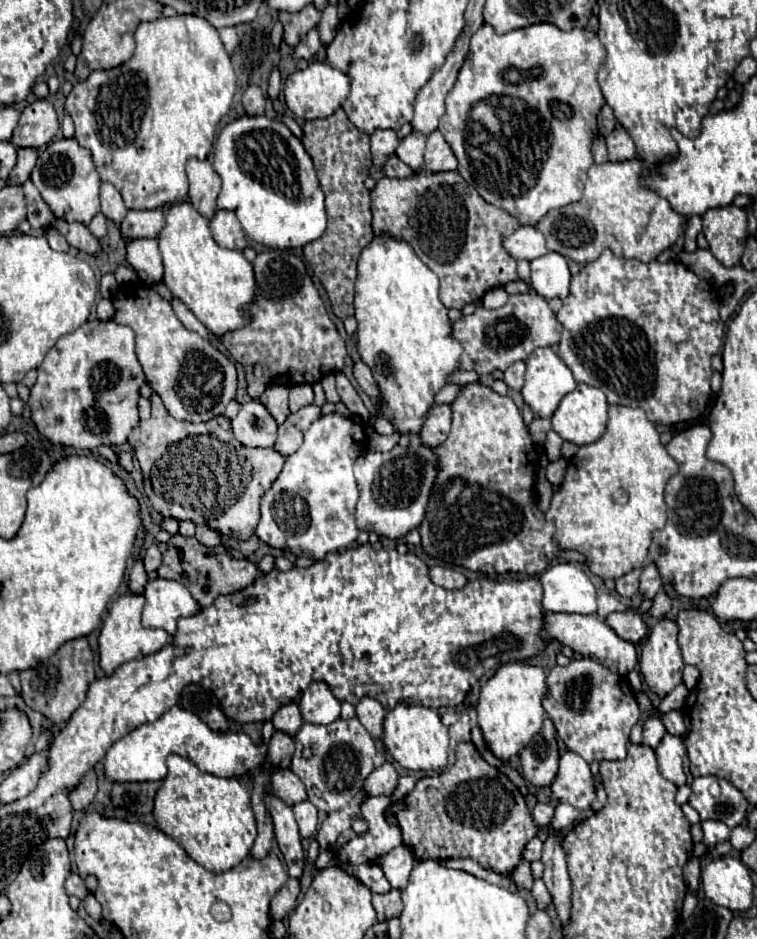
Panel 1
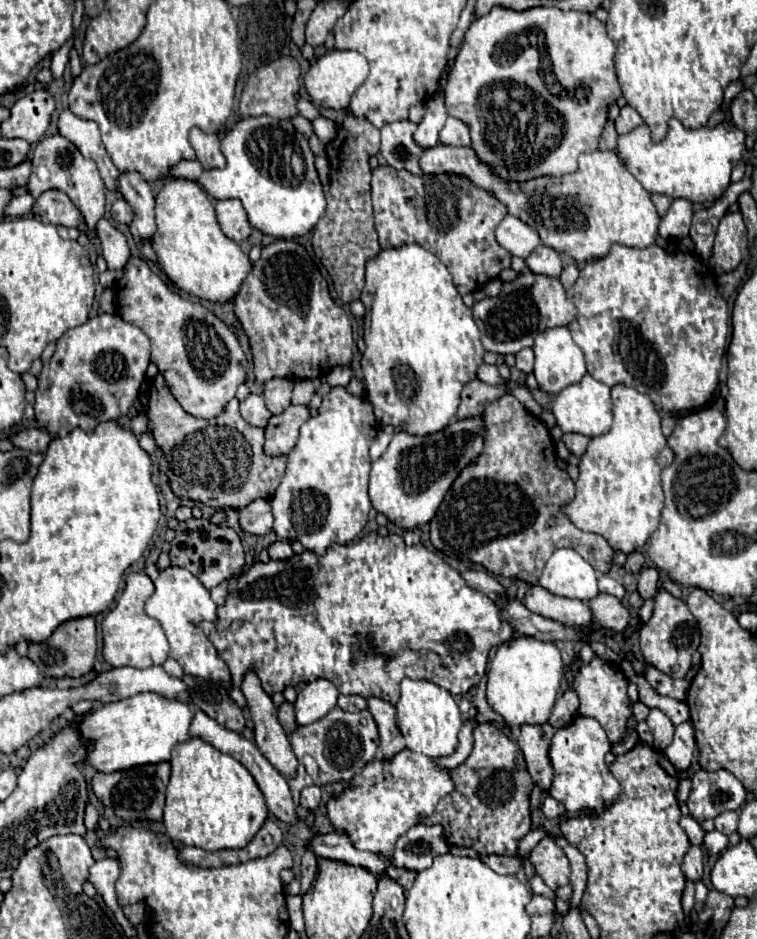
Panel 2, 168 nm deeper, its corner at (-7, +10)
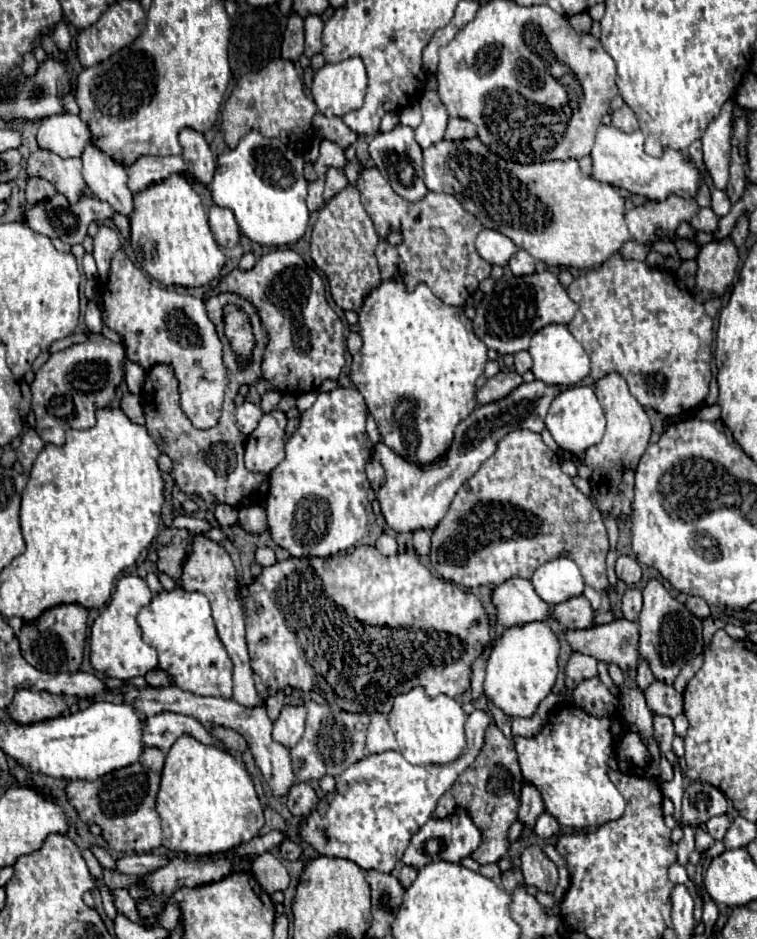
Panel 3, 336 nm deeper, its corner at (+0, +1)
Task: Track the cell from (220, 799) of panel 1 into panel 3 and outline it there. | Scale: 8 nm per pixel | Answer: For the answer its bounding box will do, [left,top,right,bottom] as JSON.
[156,735,264,857]

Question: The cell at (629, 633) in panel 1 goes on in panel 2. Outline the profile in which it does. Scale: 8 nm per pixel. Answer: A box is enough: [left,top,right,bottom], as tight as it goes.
[589,594,631,632]

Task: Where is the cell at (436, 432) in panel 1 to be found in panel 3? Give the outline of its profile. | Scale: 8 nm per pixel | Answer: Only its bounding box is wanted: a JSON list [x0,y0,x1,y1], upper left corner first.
[476,371,522,405]

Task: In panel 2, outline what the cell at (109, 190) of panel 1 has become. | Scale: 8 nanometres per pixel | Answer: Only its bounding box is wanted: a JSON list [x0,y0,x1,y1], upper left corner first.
[57,110,119,190]

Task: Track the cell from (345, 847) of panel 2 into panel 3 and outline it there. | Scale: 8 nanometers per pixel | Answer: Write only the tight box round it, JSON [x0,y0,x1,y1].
[280,839,304,861]

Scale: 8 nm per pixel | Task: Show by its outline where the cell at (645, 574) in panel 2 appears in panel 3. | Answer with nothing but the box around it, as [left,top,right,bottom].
[622,587,642,621]

